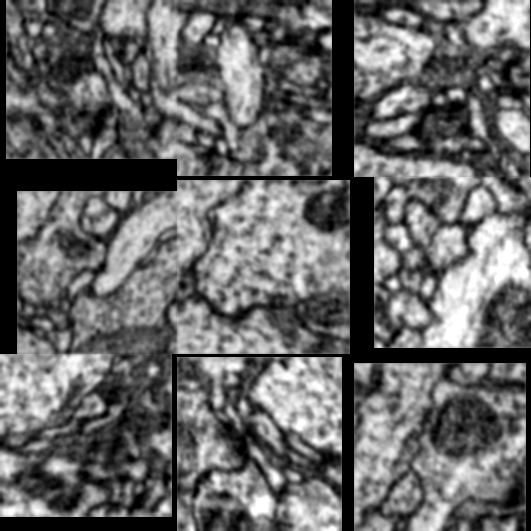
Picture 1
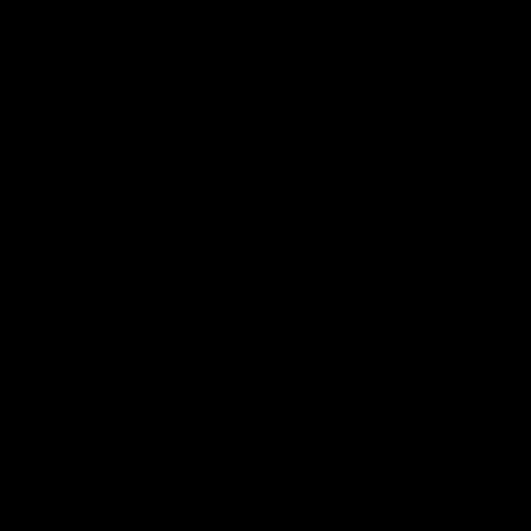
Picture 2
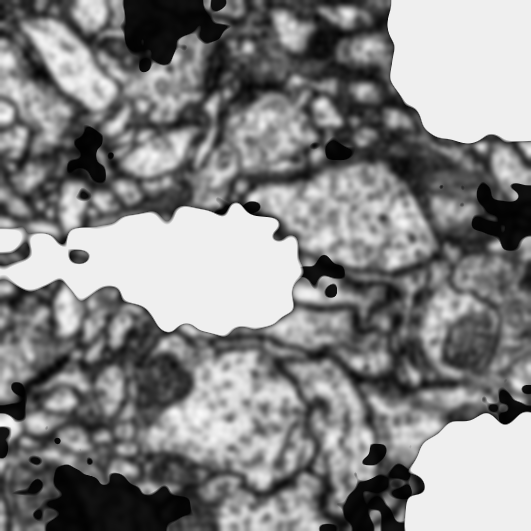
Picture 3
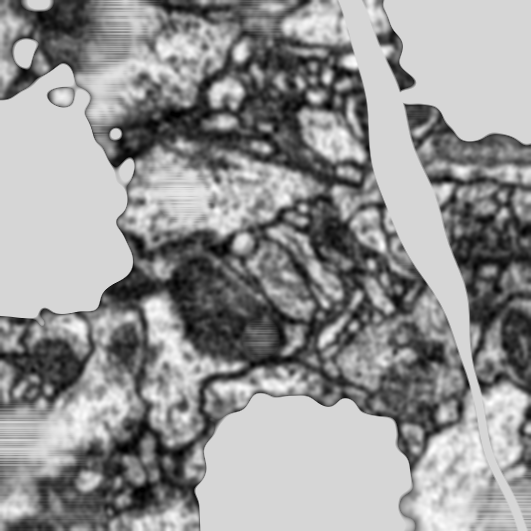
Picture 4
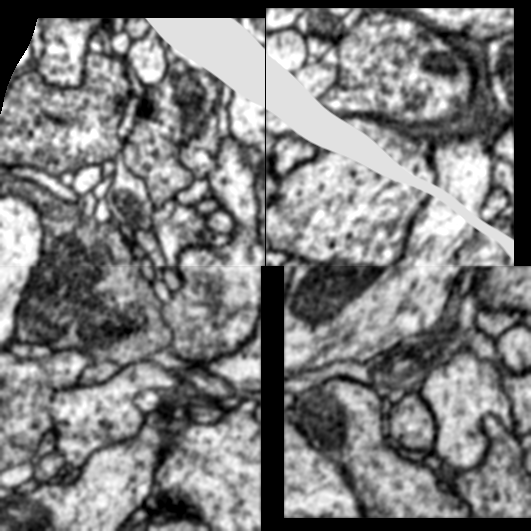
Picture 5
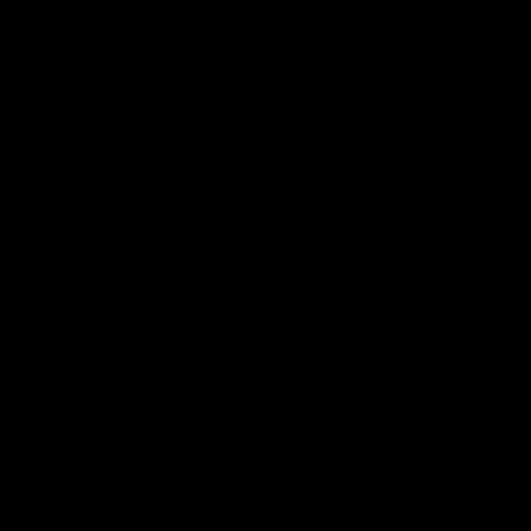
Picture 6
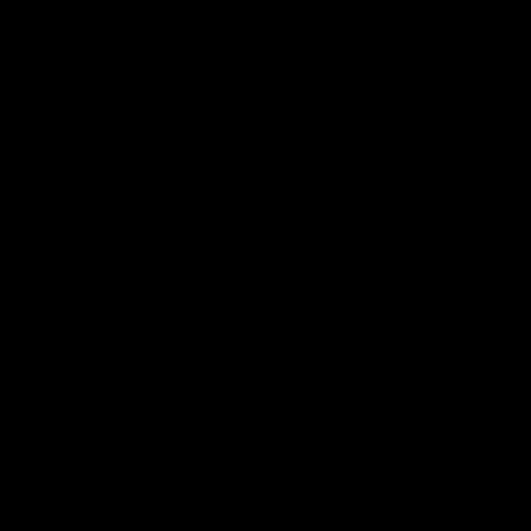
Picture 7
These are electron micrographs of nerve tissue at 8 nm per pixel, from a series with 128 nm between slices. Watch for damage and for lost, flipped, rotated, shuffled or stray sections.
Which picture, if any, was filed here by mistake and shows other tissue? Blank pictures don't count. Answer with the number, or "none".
none

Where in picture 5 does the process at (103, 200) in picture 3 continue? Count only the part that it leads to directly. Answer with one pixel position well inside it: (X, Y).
(176, 224)

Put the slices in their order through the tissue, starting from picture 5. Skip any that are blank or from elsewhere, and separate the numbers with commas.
5, 4, 1, 3

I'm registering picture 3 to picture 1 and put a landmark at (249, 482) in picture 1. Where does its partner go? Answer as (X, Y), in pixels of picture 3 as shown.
(441, 311)

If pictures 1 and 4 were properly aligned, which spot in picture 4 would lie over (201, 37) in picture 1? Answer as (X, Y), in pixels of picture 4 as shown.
(449, 201)

